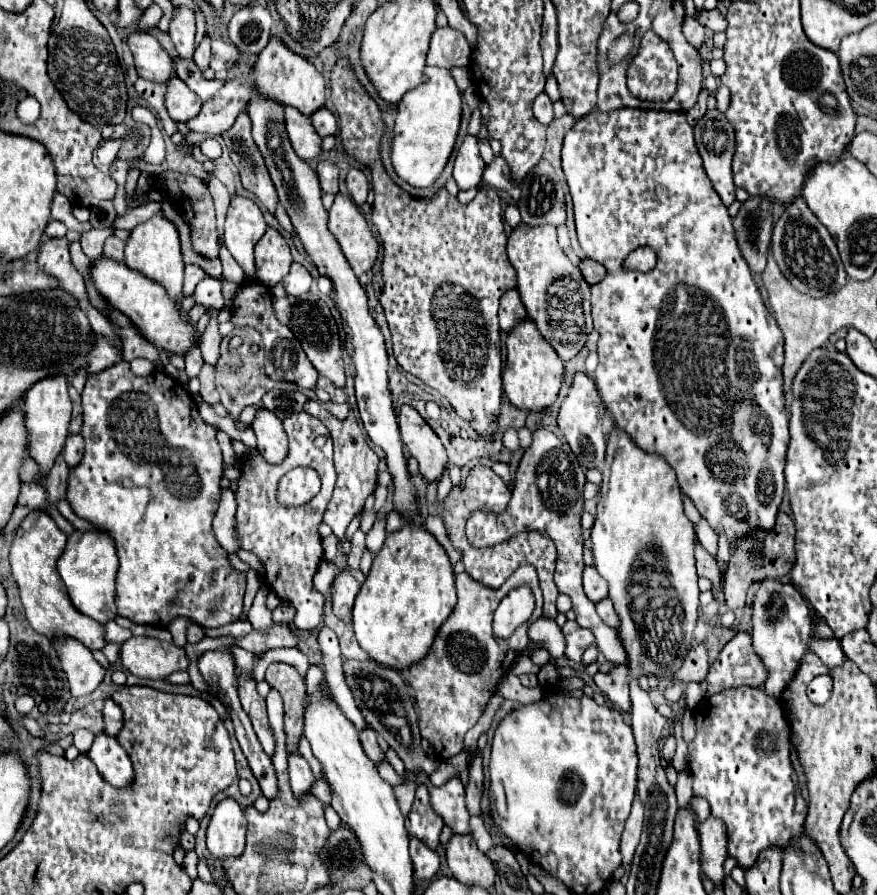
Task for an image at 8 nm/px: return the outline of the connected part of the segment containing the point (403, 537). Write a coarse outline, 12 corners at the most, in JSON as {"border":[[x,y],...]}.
{"border":[[405,522],[355,598],[357,642],[407,670],[455,604],[443,546]]}

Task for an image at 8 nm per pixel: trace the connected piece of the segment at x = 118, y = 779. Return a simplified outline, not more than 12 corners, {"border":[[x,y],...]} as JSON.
{"border":[[95,736],[89,756],[109,784],[135,780],[131,760],[117,738]]}

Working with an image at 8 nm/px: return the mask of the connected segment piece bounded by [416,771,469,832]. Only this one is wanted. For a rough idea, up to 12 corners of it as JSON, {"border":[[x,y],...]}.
{"border":[[424,772],[417,784],[453,832],[469,832],[465,788],[455,776],[435,788]]}

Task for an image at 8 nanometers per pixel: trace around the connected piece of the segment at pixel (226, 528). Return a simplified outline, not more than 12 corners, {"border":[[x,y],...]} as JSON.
{"border":[[223,490],[213,520],[219,544],[231,554],[235,544],[235,494]]}

